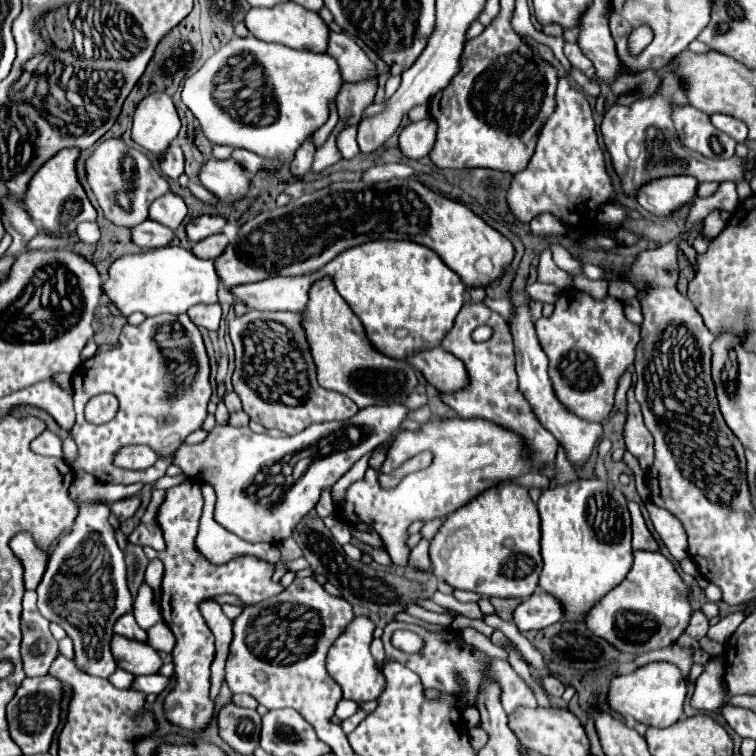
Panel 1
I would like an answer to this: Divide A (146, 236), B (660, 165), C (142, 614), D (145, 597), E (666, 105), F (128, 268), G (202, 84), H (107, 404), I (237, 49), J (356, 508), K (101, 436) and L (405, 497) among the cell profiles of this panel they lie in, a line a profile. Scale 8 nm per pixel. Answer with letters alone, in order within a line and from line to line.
A
B E
C D
F
G I
H
J L
K

